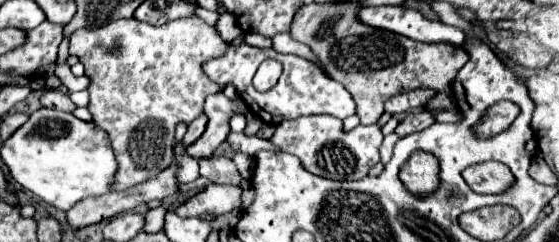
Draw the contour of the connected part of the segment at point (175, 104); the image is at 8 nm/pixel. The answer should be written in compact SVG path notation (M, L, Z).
M199 17L169 21L161 27L153 27L137 19L117 19L99 29L75 31L69 37L69 55L75 55L85 65L85 75L91 79L87 87L87 109L93 115L93 123L107 131L119 163L117 185L113 185L113 191L145 183L147 179L157 177L163 169L167 169L173 163L175 127L179 123L191 123L195 117L199 117L203 113L203 103L207 95L221 91L221 85L211 81L203 73L203 63L223 55L225 51L227 43L219 37L219 33L213 27L209 27Z

